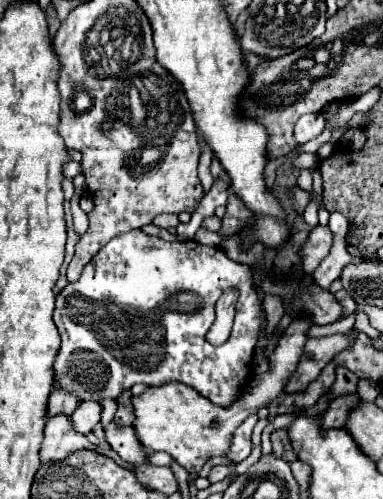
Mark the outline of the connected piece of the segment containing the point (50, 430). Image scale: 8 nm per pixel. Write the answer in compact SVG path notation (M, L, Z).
M68 415L48 417L46 427L44 427L44 441L42 441L42 447L40 447L40 461L42 463L60 461L60 459L64 459L66 455L70 455L72 451L78 451L78 449L97 451L132 472L135 469L134 465L123 461L111 448L103 450L98 446L90 445L84 435L76 433L74 423Z

